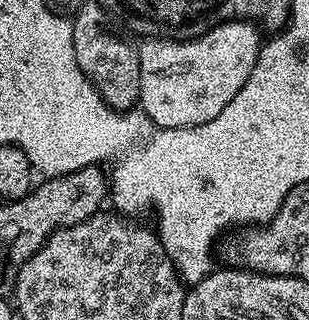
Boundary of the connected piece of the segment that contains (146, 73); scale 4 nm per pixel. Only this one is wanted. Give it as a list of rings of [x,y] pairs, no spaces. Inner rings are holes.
[[[232,20],[205,31],[197,38],[174,40],[151,36],[143,40],[147,42],[140,41],[137,46],[141,68],[139,106],[147,121],[161,130],[179,130],[200,126],[221,116],[221,112],[225,112],[225,104],[229,104],[229,100],[233,100],[233,96],[245,88],[245,80],[249,80],[257,64],[261,45],[259,34],[261,35],[261,30],[258,25]]]

